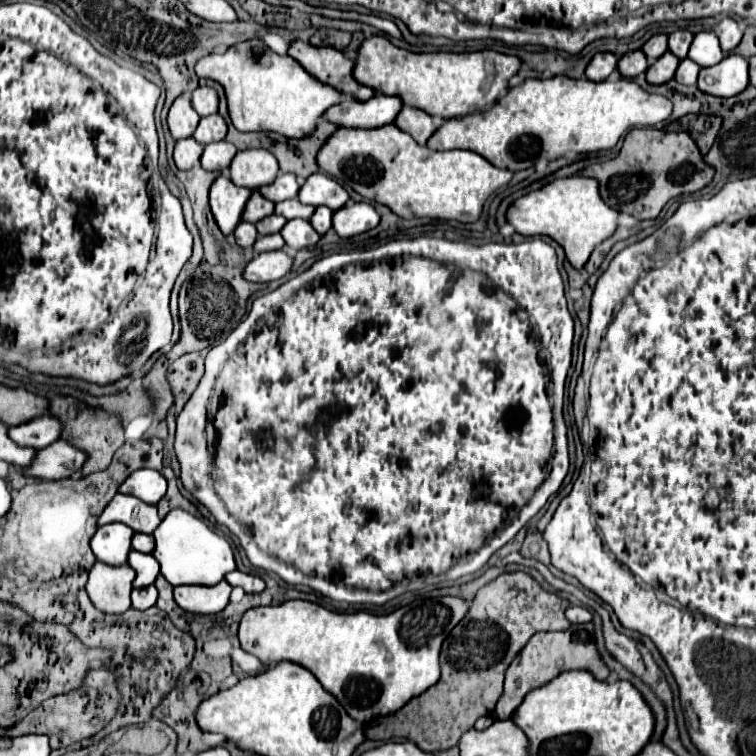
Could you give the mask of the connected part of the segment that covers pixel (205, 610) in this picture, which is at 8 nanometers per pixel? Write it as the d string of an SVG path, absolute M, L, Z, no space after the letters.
M221 581L213 587L199 587L199 585L181 585L173 589L175 601L183 611L199 613L199 615L215 615L225 609L229 603L231 585Z

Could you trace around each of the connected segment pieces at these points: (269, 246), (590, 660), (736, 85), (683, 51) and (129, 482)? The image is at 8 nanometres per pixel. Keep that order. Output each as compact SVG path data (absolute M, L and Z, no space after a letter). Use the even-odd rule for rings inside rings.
M273 233L273 235L261 235L257 237L253 249L255 253L261 253L261 251L275 251L275 249L283 249L285 247L285 241L279 233Z
M593 623L585 625L571 625L567 631L559 633L537 633L531 637L531 641L517 653L515 661L509 665L505 673L505 693L501 695L497 707L495 707L495 717L497 719L511 719L515 709L523 703L523 697L553 681L557 675L565 671L575 671L575 669L585 669L593 673L597 679L607 679L609 677L609 667L603 663L601 653L597 651L595 637L593 637Z
M729 53L721 63L713 65L713 67L705 67L699 73L699 89L703 93L709 95L717 95L717 97L735 97L741 91L745 91L749 85L749 67L747 67L747 59L737 55L737 53ZM711 75L717 81L713 85L705 83L705 77Z
M681 29L681 31L675 31L669 35L669 51L681 59L687 57L691 43L693 43L693 33L687 29Z
M139 469L131 473L119 487L119 493L135 495L141 501L151 503L151 505L157 505L163 499L165 491L167 491L167 481L155 469Z

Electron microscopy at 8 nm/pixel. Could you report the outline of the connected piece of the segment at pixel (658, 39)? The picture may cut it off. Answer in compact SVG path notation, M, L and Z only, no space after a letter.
M657 33L657 35L653 35L653 37L641 47L641 51L647 55L649 63L657 61L657 59L667 51L667 35L665 35L665 33Z

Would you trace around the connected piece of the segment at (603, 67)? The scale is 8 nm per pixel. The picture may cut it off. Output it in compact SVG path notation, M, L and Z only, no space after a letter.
M597 53L591 59L591 63L587 65L587 71L585 71L587 79L591 79L591 81L607 79L617 69L617 61L619 59L613 53Z

